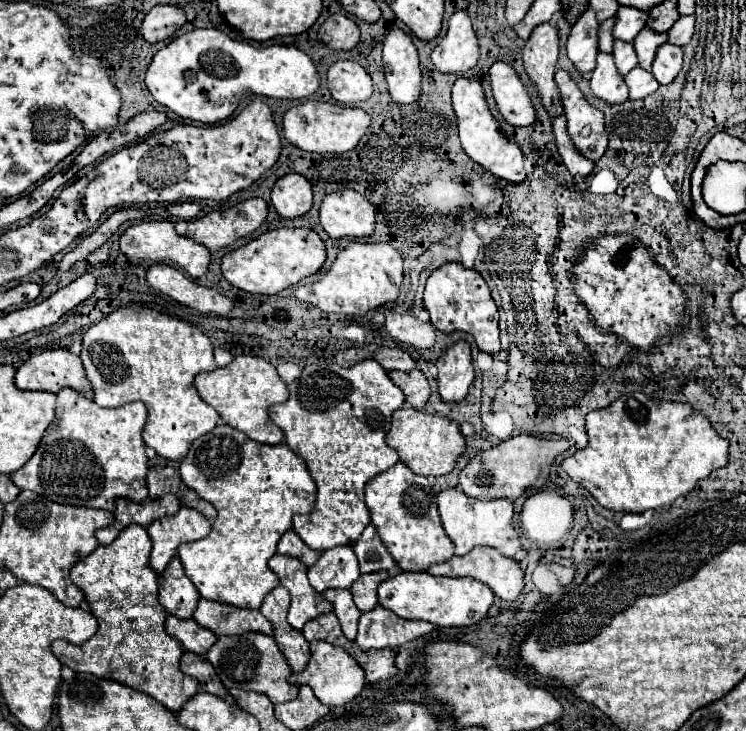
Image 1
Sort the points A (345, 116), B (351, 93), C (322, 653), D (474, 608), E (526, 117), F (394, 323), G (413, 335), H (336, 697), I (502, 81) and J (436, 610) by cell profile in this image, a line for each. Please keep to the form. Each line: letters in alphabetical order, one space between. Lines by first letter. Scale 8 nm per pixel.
A
B
C H
D J
E I
F G

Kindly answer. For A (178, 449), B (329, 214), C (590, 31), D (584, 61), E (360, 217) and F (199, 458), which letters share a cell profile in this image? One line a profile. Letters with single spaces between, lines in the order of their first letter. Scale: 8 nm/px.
A
B E
C D
F

